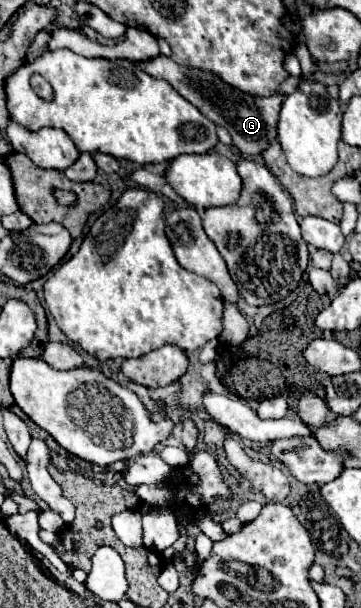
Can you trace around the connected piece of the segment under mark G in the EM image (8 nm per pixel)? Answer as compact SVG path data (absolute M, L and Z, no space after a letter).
M162 54L156 58L150 58L146 62L136 62L136 64L146 74L166 80L180 96L184 96L190 104L194 104L206 118L210 118L218 126L224 126L230 132L234 146L242 154L258 156L270 146L272 140L276 140L276 136L278 136L276 134L278 112L280 112L282 100L286 98L284 94L272 94L268 98L246 96L246 94L234 90L232 86L228 86L226 82L222 82L216 74L206 72L206 70L198 70L198 68L186 68L182 64L176 64L170 56L162 56Z

